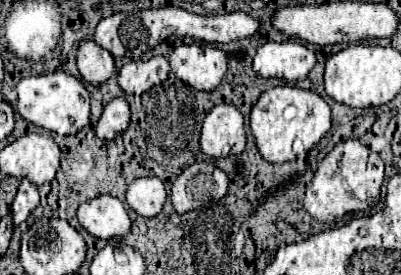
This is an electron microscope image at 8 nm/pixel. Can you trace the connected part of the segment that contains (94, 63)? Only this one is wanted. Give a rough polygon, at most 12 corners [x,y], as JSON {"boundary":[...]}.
{"boundary":[[94,41],[80,43],[82,79],[94,87],[116,71],[114,57]]}

